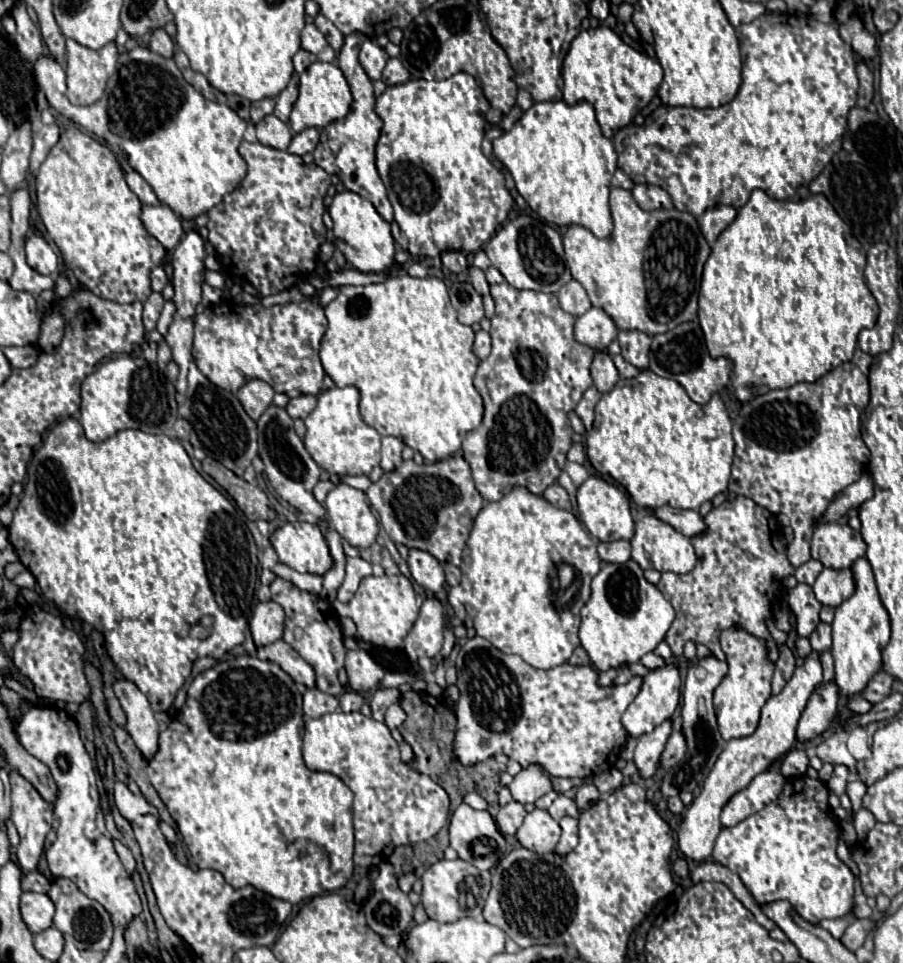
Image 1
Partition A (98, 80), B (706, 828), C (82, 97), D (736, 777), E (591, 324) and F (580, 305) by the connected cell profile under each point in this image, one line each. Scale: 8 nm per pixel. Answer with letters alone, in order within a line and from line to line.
A C
B D
E
F

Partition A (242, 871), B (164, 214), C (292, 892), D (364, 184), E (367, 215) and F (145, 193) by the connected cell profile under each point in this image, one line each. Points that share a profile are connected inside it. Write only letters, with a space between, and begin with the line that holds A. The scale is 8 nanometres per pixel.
A C
B
D
E
F

